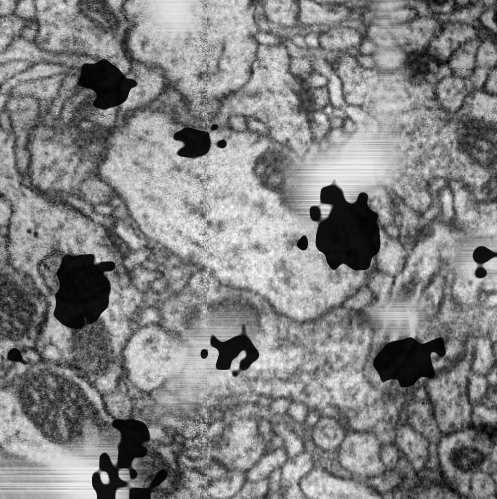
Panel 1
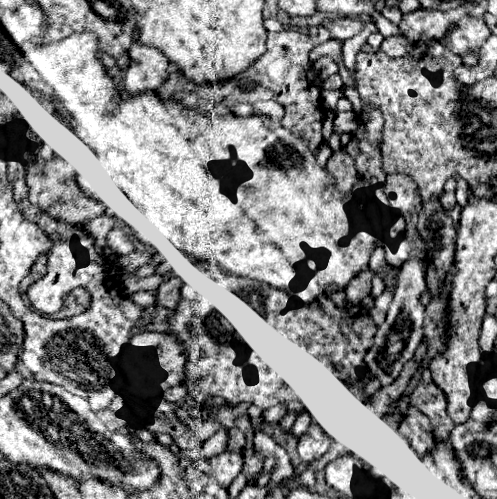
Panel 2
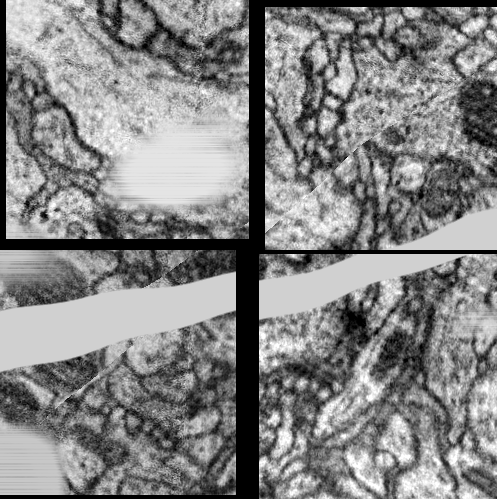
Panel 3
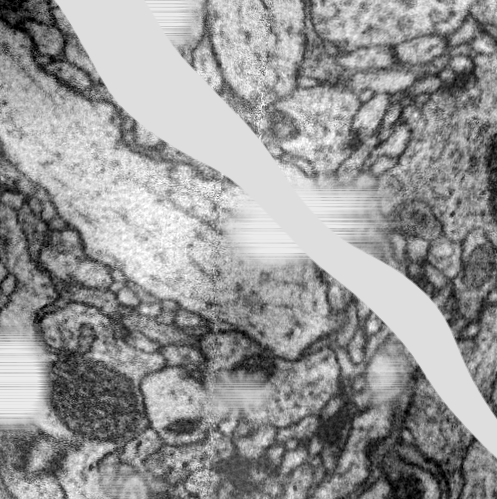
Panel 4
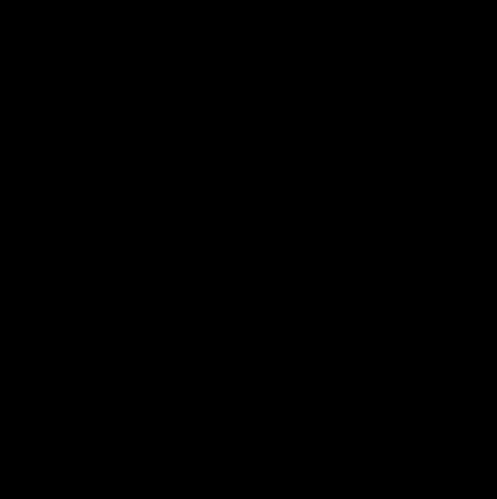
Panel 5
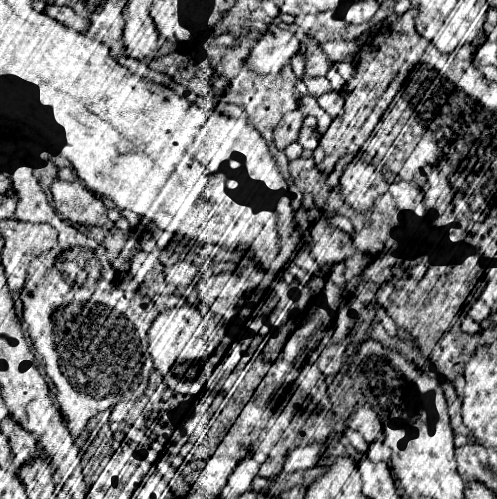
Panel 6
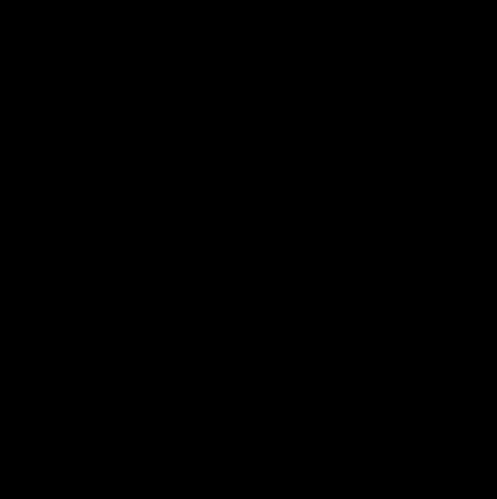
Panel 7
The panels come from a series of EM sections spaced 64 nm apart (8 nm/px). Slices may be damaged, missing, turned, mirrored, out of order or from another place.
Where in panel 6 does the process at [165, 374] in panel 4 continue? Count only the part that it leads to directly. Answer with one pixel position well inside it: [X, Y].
[192, 352]

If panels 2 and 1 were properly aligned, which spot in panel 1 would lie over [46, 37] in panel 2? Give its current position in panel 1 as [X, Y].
[43, 40]

